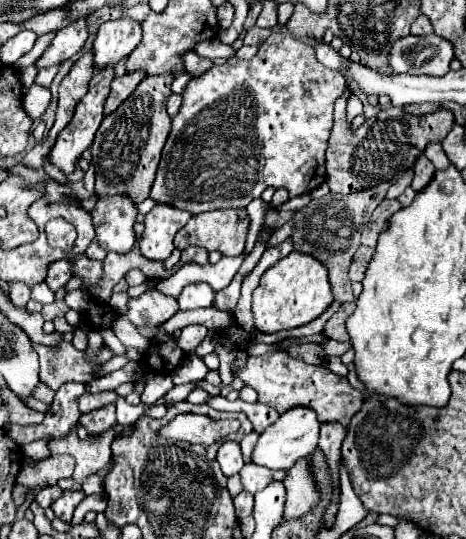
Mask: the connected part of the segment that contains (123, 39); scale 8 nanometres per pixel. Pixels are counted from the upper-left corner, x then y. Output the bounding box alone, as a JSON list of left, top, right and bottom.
[93,16,141,68]

